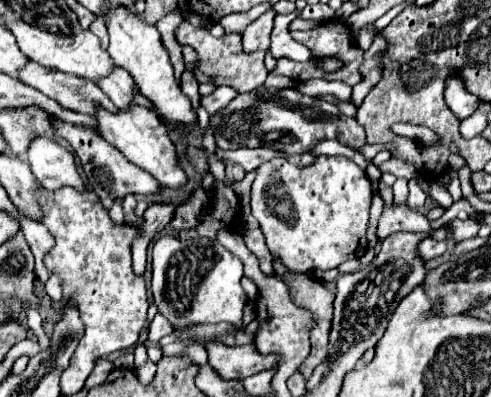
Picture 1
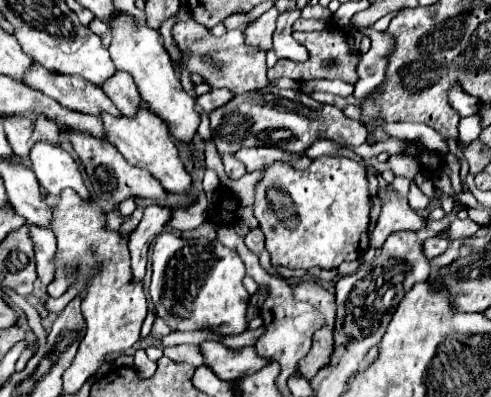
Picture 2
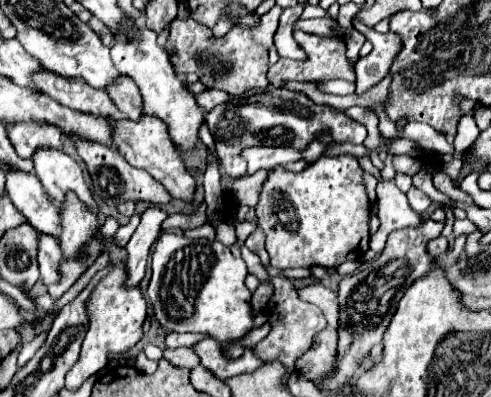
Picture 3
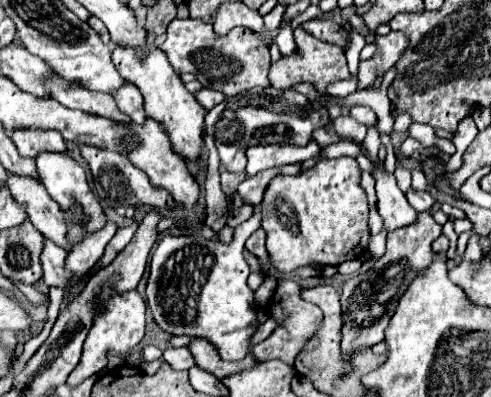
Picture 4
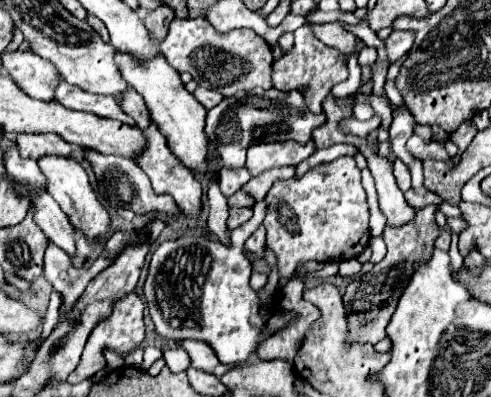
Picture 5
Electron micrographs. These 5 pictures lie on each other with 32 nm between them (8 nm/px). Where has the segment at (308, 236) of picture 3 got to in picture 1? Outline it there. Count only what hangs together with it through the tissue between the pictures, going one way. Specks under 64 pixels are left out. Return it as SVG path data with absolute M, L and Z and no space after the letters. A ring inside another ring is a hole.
M318 156L306 168L298 168L286 158L262 164L252 184L250 206L266 236L270 254L288 270L308 272L314 268L338 268L342 262L360 258L366 252L370 202L370 180L358 164L340 156ZM288 196L292 208L288 206Z

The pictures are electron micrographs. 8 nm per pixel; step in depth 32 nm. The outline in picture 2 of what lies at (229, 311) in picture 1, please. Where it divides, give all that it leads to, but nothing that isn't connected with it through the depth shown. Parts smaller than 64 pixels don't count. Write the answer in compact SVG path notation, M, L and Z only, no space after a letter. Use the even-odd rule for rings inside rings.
M164 232L158 236L152 252L150 300L156 316L172 330L210 330L220 336L236 336L246 332L250 324L246 318L250 294L242 284L244 276L246 268L240 256L218 240L188 240Z

